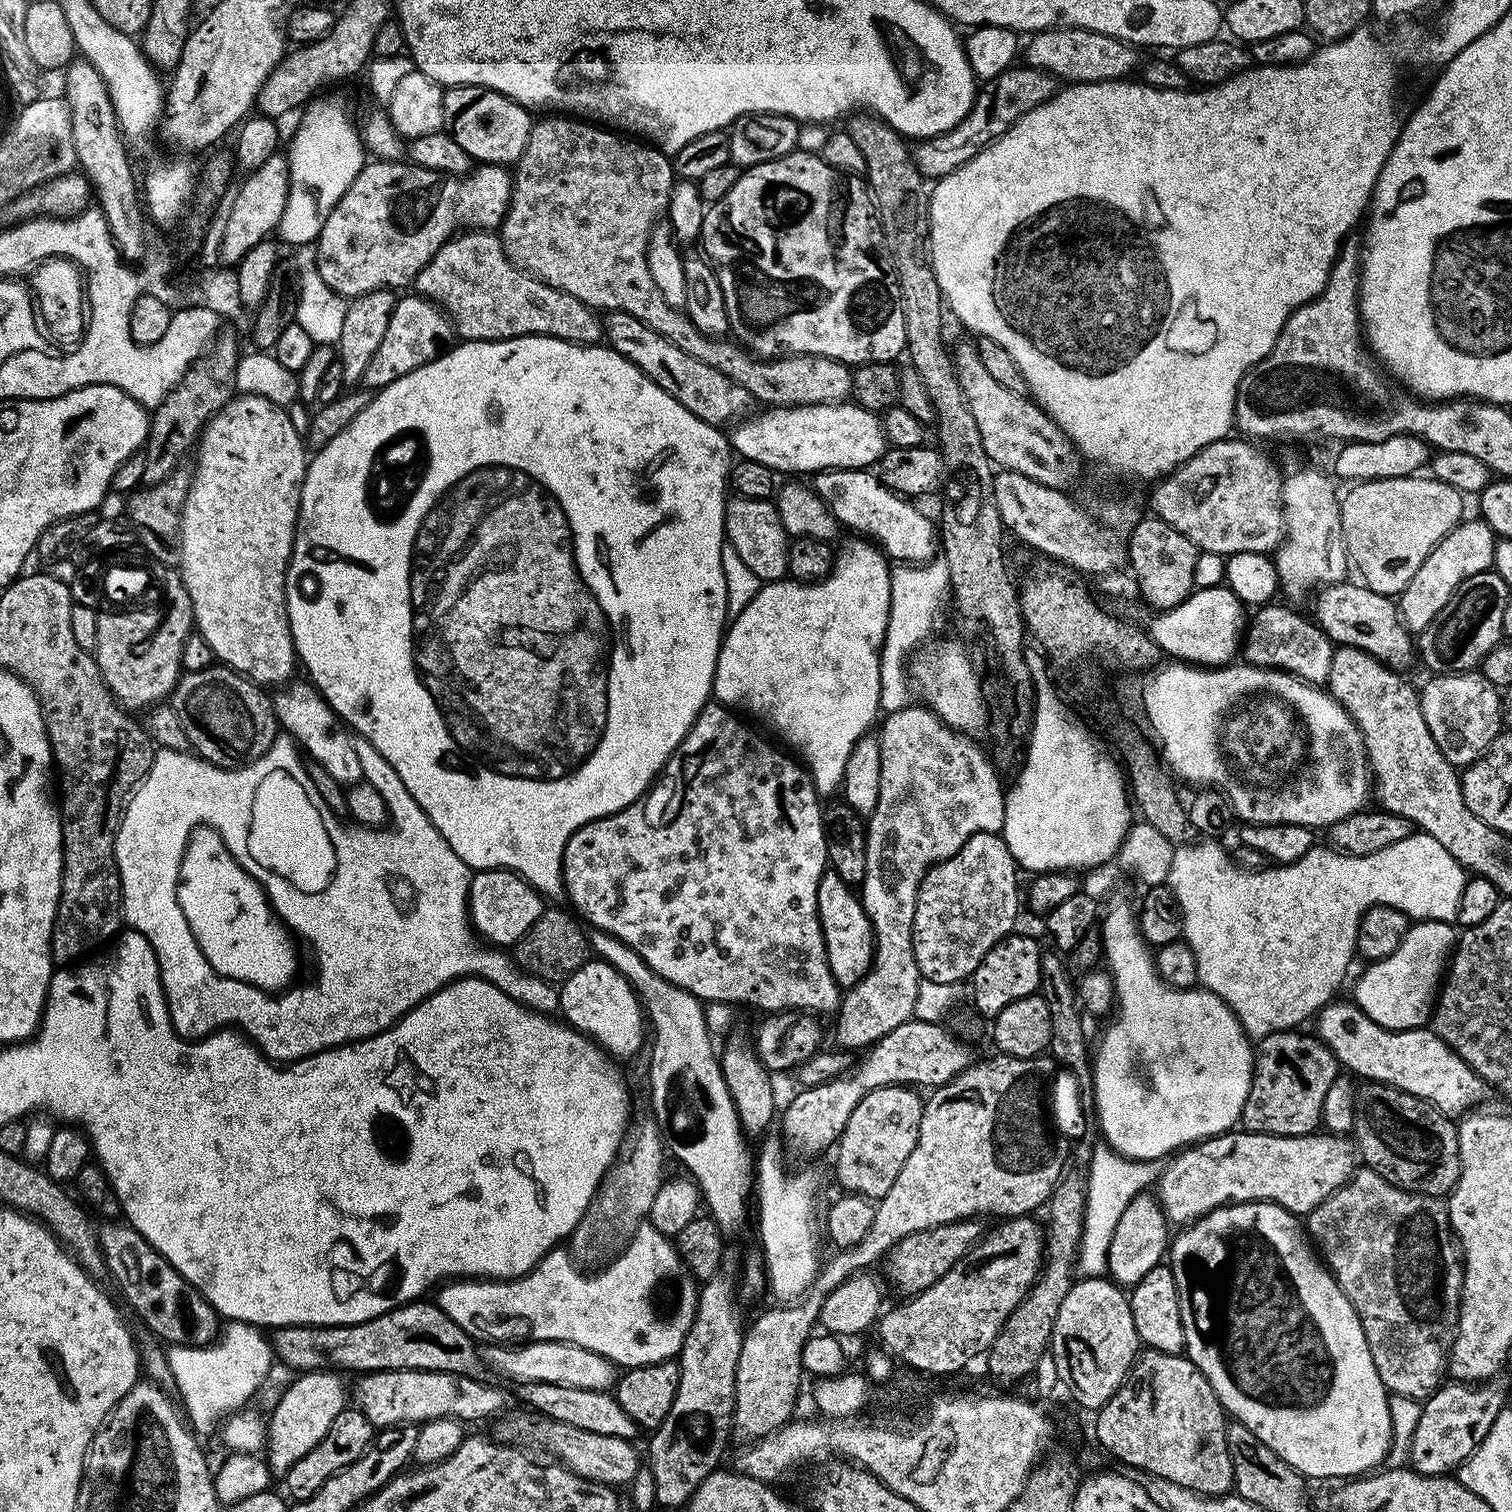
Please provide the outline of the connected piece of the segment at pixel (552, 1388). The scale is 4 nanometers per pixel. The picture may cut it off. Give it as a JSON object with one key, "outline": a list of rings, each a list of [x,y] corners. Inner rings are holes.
{"outline":[[[550,1382],[517,1383],[514,1388],[515,1395],[521,1405],[527,1406],[533,1413],[539,1414],[545,1420],[566,1422],[570,1426],[578,1426],[578,1430],[590,1430],[590,1434],[602,1434],[610,1438],[622,1438],[635,1441],[638,1425],[622,1406],[618,1406],[615,1395],[605,1390],[582,1390],[578,1386],[558,1386]]]}

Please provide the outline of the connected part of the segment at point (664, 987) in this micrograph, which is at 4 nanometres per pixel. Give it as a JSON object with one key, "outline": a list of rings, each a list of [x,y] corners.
{"outline":[[[593,931],[590,936],[590,948],[599,959],[614,966],[614,970],[618,970],[628,979],[650,1025],[652,1065],[648,1068],[648,1084],[652,1087],[651,1115],[666,1141],[667,1151],[671,1155],[673,1152],[688,1167],[687,1175],[700,1189],[707,1215],[716,1221],[721,1232],[731,1234],[738,1231],[748,1216],[748,1195],[751,1192],[753,1195],[754,1192],[754,1156],[753,1153],[752,1156],[748,1153],[749,1141],[740,1126],[734,1098],[730,1098],[730,1090],[726,1090],[717,1049],[712,1049],[714,1037],[708,1032],[705,1005],[694,994],[666,982],[666,978],[650,970],[634,949],[614,938],[609,932]]]}

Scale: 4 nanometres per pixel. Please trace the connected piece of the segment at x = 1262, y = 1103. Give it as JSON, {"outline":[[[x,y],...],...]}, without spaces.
{"outline":[[[1300,1030],[1275,1032],[1263,1037],[1259,1044],[1254,1052],[1252,1089],[1244,1104],[1243,1127],[1271,1136],[1315,1133],[1322,1124],[1326,1094],[1342,1072],[1336,1055],[1315,1035],[1303,1036]]]}

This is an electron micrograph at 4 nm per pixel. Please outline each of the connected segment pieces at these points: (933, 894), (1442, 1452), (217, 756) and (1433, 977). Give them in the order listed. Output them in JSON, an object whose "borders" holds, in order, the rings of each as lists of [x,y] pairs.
{"borders":[[[[979,832],[969,837],[964,845],[956,851],[955,856],[949,857],[941,864],[934,864],[925,871],[924,876],[920,880],[920,886],[916,889],[916,919],[912,926],[912,950],[914,958],[918,962],[918,970],[921,977],[930,982],[960,984],[967,981],[973,974],[974,970],[978,970],[978,966],[982,962],[982,958],[986,958],[986,954],[991,948],[1009,935],[1010,928],[1000,921],[1000,908],[1004,908],[1007,904],[1012,904],[1016,900],[1016,872],[1018,873],[1018,865],[1012,856],[1008,853],[1008,847],[1003,839],[994,832]]],[[[1500,1376],[1476,1385],[1466,1382],[1441,1385],[1420,1409],[1410,1448],[1411,1467],[1424,1476],[1447,1475],[1455,1471],[1489,1433],[1494,1419],[1507,1405],[1507,1396],[1508,1384]]],[[[223,666],[185,671],[170,695],[170,703],[186,730],[191,751],[219,768],[245,768],[276,741],[278,723],[273,697],[261,685]]],[[[1425,920],[1411,925],[1402,946],[1390,958],[1373,960],[1356,980],[1354,1003],[1378,1026],[1394,1032],[1422,1028],[1429,1023],[1442,977],[1456,947],[1458,932],[1449,921]]]]}

